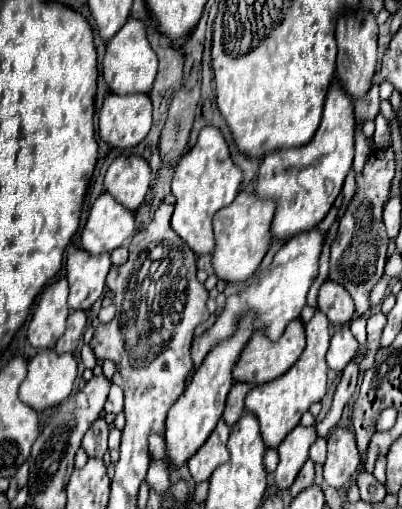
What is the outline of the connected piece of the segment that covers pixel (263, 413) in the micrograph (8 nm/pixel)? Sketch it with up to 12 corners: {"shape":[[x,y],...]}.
{"shape":[[328,318],[306,324],[306,348],[280,378],[254,386],[246,412],[278,448],[326,394]]}

